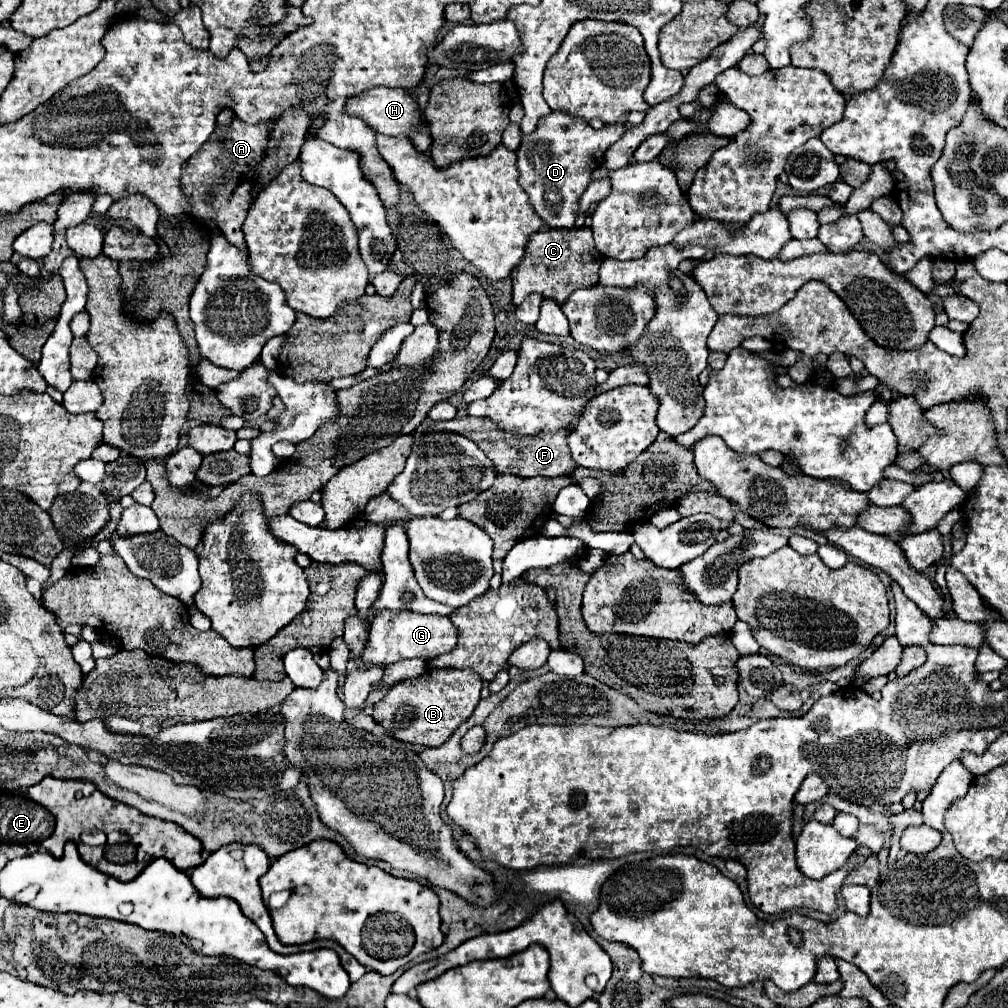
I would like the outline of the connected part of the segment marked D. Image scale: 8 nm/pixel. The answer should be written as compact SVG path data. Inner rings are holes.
M550 112L540 118L536 130L532 134L524 134L520 148L516 150L518 156L518 172L520 172L520 186L530 198L530 206L534 212L544 220L550 228L574 228L576 214L580 206L580 198L588 184L592 182L592 172L602 164L604 152L612 146L626 128L632 128L644 120L644 112L630 112L630 118L624 126L606 124L604 128L596 130L586 120L572 116L568 112Z

